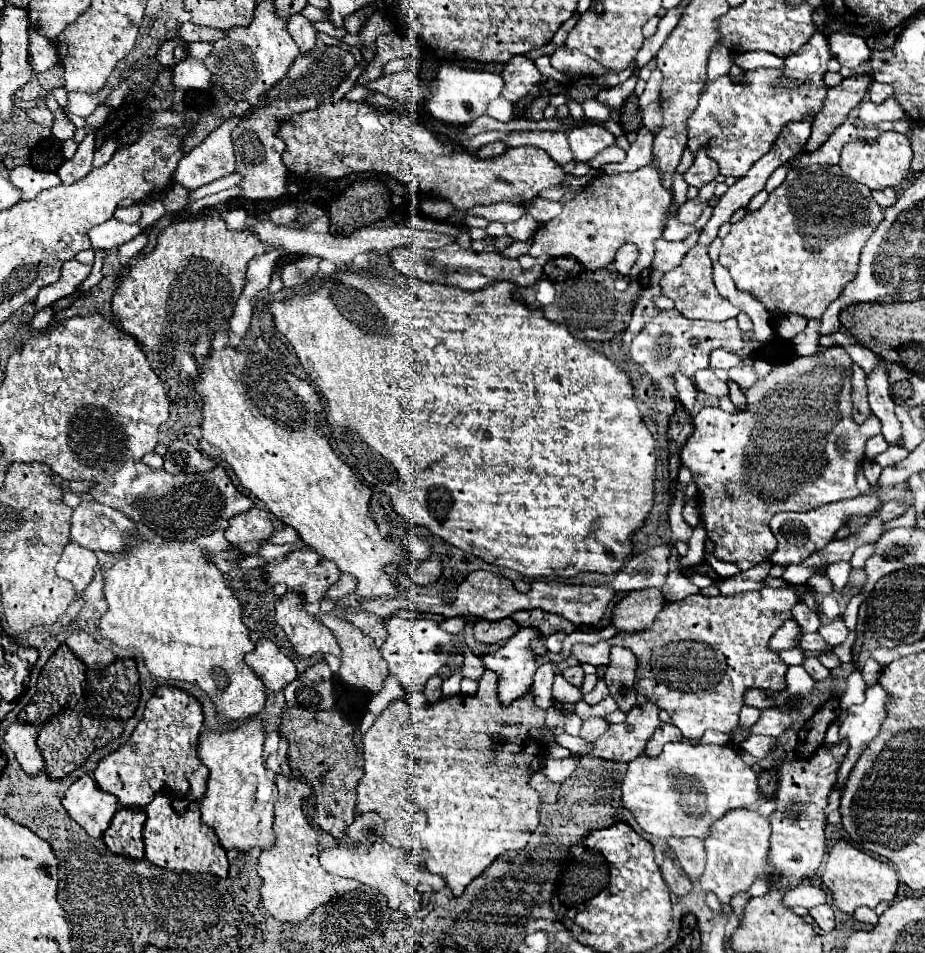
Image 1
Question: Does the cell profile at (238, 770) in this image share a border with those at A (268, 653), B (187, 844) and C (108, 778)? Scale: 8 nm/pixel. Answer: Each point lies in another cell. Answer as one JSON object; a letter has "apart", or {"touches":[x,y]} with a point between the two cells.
{"A":"apart","B":{"touches":[209,828]},"C":{"touches":[202,763]}}

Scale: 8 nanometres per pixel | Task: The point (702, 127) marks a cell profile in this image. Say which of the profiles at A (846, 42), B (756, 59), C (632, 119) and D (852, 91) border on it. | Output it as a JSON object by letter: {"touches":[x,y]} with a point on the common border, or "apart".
{"A":{"touches":[828,48]},"B":{"touches":[766,68]},"C":"apart","D":{"touches":[822,103]}}

